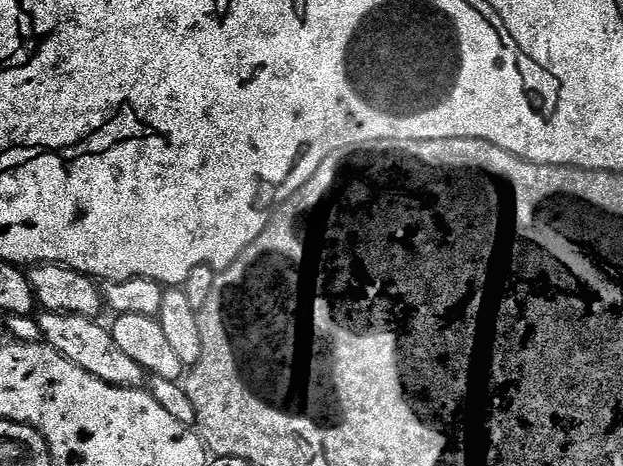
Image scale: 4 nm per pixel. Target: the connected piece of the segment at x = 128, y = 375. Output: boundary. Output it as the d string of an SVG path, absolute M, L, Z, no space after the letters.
M49 311L39 312L36 318L45 344L51 345L60 355L84 367L92 375L104 379L104 383L112 383L119 385L122 389L129 389L141 386L147 380L146 370L142 369L140 363L136 363L136 359L124 355L124 351L116 347L114 336L110 334L105 324L101 325L101 320L75 313L51 313Z

